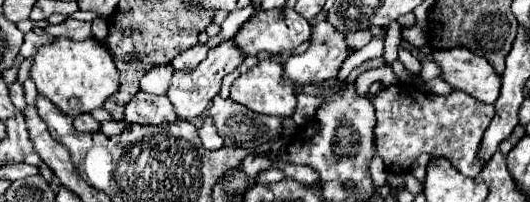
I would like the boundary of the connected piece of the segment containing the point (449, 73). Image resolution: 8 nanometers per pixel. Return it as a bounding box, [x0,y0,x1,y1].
[432,48,500,104]

